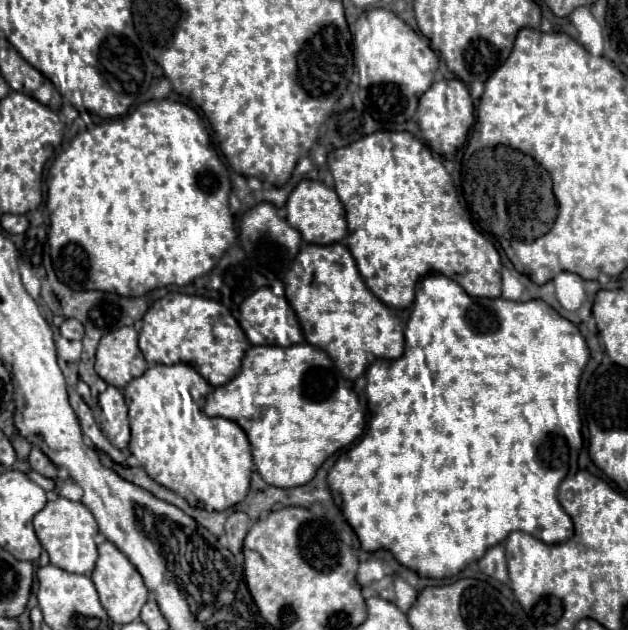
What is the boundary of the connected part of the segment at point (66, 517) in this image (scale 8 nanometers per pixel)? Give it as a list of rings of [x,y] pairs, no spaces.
[[[57,497],[55,501],[49,501],[35,517],[33,517],[33,529],[41,543],[41,547],[49,553],[49,559],[53,565],[69,571],[69,573],[91,573],[97,561],[97,521],[93,513],[77,501],[69,501],[65,497]]]

